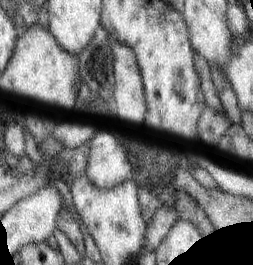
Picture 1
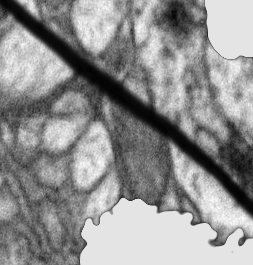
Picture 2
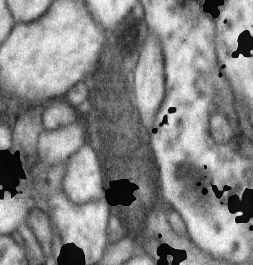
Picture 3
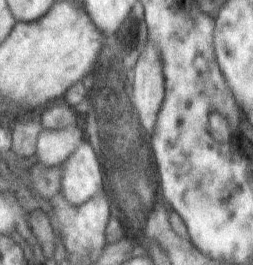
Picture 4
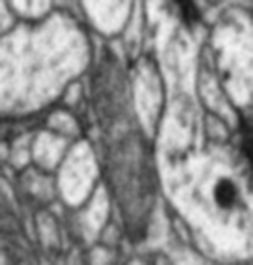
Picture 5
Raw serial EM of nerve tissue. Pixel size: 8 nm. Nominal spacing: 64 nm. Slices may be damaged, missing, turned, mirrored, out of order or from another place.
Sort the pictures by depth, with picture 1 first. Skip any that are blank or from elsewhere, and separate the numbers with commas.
1, 3, 4, 2, 5

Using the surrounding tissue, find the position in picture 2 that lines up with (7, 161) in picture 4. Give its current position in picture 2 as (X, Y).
(12, 153)

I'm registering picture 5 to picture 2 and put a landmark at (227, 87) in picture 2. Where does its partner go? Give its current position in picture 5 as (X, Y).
(237, 72)

